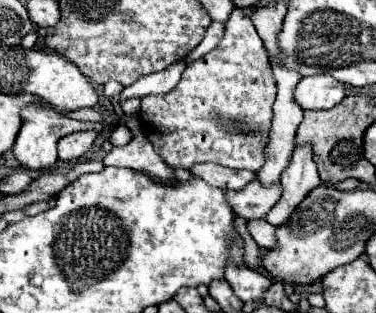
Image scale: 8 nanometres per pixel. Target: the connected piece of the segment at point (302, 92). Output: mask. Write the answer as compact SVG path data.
M305 76L295 86L295 102L303 110L327 110L345 98L345 86L329 76Z

